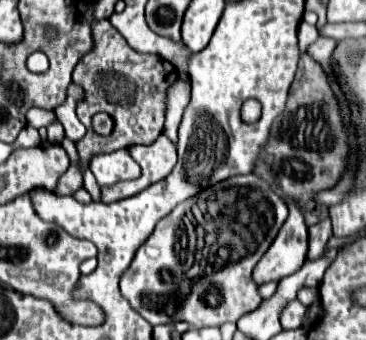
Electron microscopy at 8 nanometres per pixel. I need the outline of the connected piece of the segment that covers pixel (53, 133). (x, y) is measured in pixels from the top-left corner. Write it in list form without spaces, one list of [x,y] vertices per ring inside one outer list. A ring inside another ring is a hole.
[[[58,120],[55,123],[47,126],[47,140],[49,142],[60,143],[64,136],[64,128]]]

